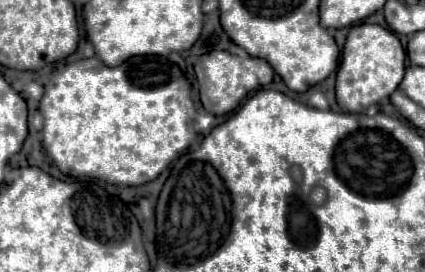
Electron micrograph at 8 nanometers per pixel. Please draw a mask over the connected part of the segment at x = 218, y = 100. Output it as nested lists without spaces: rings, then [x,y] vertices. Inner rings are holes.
[[[210,51],[202,55],[194,69],[196,69],[196,79],[200,83],[200,101],[204,109],[214,115],[226,115],[234,111],[240,105],[240,101],[248,97],[248,93],[272,83],[274,77],[272,67],[264,59],[240,57],[228,51]]]

